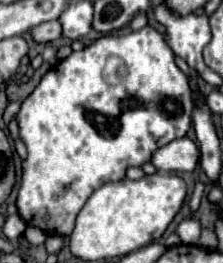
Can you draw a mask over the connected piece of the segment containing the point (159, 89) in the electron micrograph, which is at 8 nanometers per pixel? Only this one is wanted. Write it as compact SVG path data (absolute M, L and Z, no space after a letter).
M146 25L140 31L132 31L126 35L102 35L100 39L96 39L90 47L84 47L78 53L72 53L70 57L66 57L64 61L60 61L58 65L54 65L38 83L38 87L24 99L20 111L18 111L18 125L20 125L20 137L28 147L28 157L22 163L22 183L18 189L18 197L16 197L16 207L20 217L26 221L26 225L38 227L48 235L60 235L60 237L68 237L74 229L74 219L78 215L78 211L84 207L84 203L88 201L88 197L92 195L92 191L96 191L98 187L102 187L104 183L116 183L116 181L124 181L126 179L126 169L130 167L140 167L144 163L152 161L152 155L168 145L174 139L180 139L188 133L190 125L192 125L192 97L190 97L190 83L188 77L178 69L176 61L174 61L174 53L172 49L166 45L164 37L158 33L158 29L154 29L152 25Z

